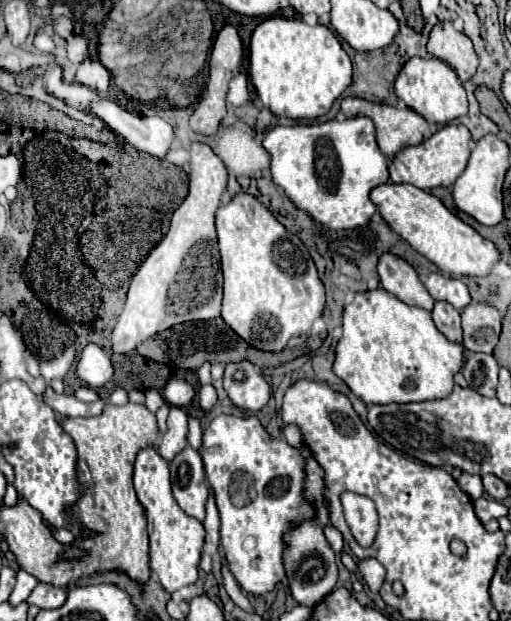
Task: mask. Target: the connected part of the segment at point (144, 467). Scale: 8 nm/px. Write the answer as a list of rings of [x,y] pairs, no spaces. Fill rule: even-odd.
[[[143,448],[135,460],[135,492],[139,502],[145,506],[147,520],[149,520],[149,546],[151,546],[151,570],[159,578],[161,586],[173,594],[175,590],[195,584],[199,558],[203,552],[205,542],[205,528],[199,520],[185,516],[179,504],[171,494],[169,482],[169,464],[159,456],[155,448]]]

